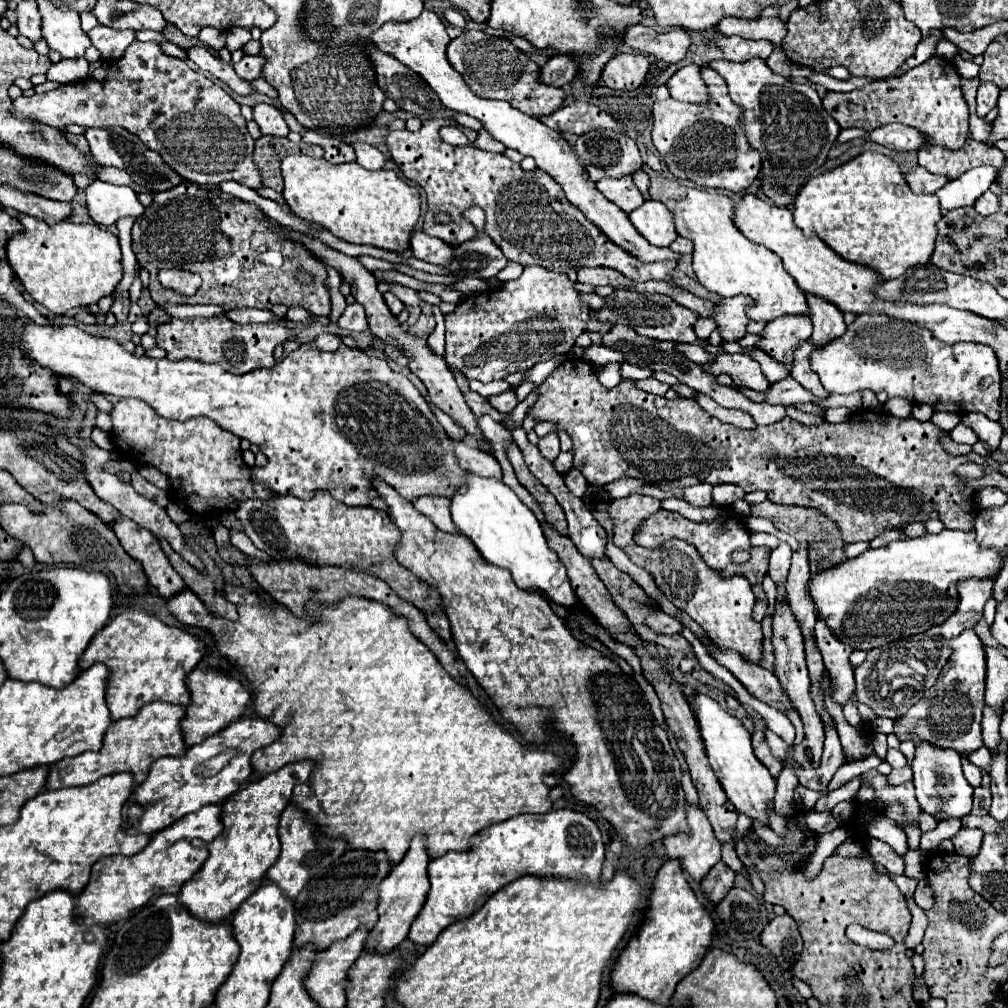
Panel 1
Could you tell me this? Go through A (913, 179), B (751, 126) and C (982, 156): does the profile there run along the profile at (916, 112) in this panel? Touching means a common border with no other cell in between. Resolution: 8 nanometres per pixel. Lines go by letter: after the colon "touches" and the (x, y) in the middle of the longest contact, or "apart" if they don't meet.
A: apart
B: touches (828, 113)
C: touches (946, 148)

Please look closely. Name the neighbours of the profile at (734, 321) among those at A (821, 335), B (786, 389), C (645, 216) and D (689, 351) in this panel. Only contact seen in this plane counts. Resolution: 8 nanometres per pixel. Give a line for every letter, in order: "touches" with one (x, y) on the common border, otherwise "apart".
A: apart
B: apart
C: apart
D: apart

